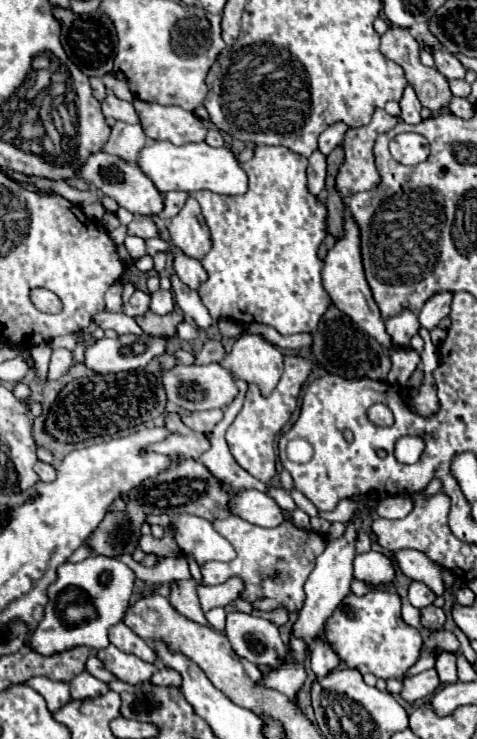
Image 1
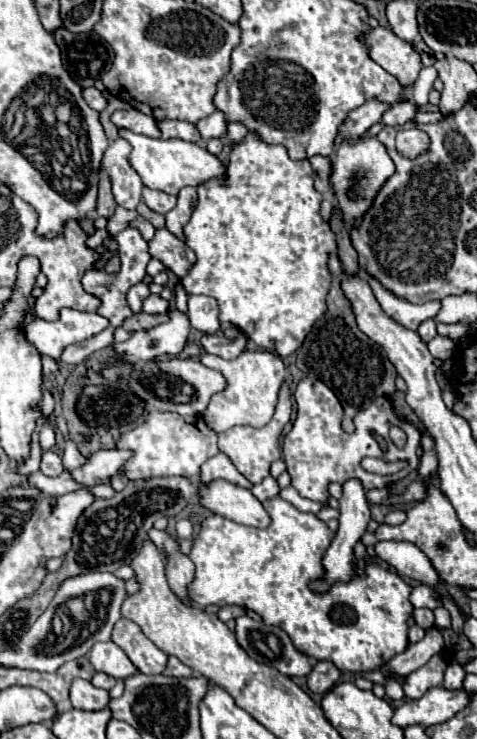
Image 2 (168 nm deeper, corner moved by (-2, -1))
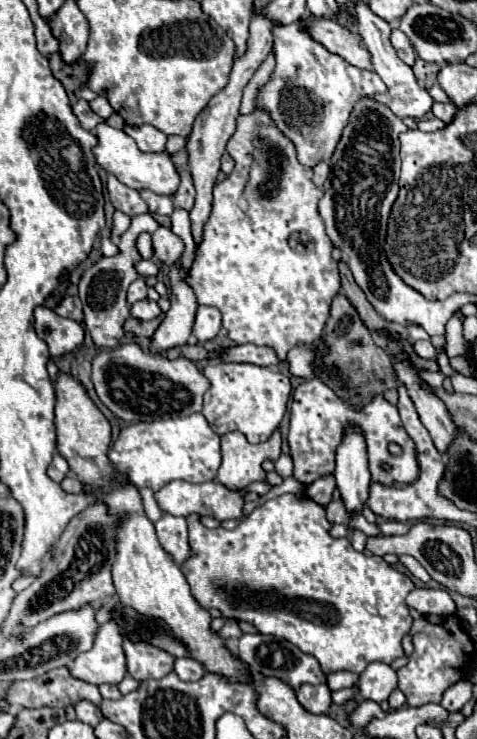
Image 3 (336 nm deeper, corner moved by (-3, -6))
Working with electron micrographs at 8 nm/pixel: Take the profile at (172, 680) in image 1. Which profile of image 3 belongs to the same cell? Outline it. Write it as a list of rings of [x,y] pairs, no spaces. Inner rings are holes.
[[[177,658],[175,660],[175,674],[181,680],[199,680],[205,676],[205,670],[193,658]]]

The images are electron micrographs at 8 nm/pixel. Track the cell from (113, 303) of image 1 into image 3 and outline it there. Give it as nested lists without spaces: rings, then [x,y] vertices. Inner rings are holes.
[[[139,214],[133,218],[129,230],[119,238],[119,254],[115,254],[113,258],[101,258],[97,264],[93,264],[89,270],[85,270],[85,274],[81,276],[79,282],[79,298],[83,302],[83,312],[85,312],[85,326],[91,328],[91,338],[93,344],[97,348],[115,348],[119,346],[121,338],[123,338],[123,322],[131,316],[131,308],[125,300],[127,294],[127,286],[139,278],[135,264],[141,258],[141,254],[135,250],[135,242],[139,238],[141,232],[155,232],[159,228],[159,224],[151,218],[151,214]]]

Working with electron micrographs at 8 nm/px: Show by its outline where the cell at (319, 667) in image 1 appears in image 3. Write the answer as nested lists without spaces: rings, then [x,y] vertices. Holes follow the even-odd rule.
[[[327,682],[323,684],[303,684],[297,690],[297,700],[301,702],[301,706],[313,714],[325,714],[331,706],[331,690],[327,686]]]

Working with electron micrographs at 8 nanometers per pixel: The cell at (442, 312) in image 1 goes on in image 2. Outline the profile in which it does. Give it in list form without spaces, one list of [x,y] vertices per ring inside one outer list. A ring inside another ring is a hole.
[[[430,319],[430,321],[424,321],[420,327],[418,327],[418,335],[424,343],[428,343],[430,339],[436,337],[436,321]]]

